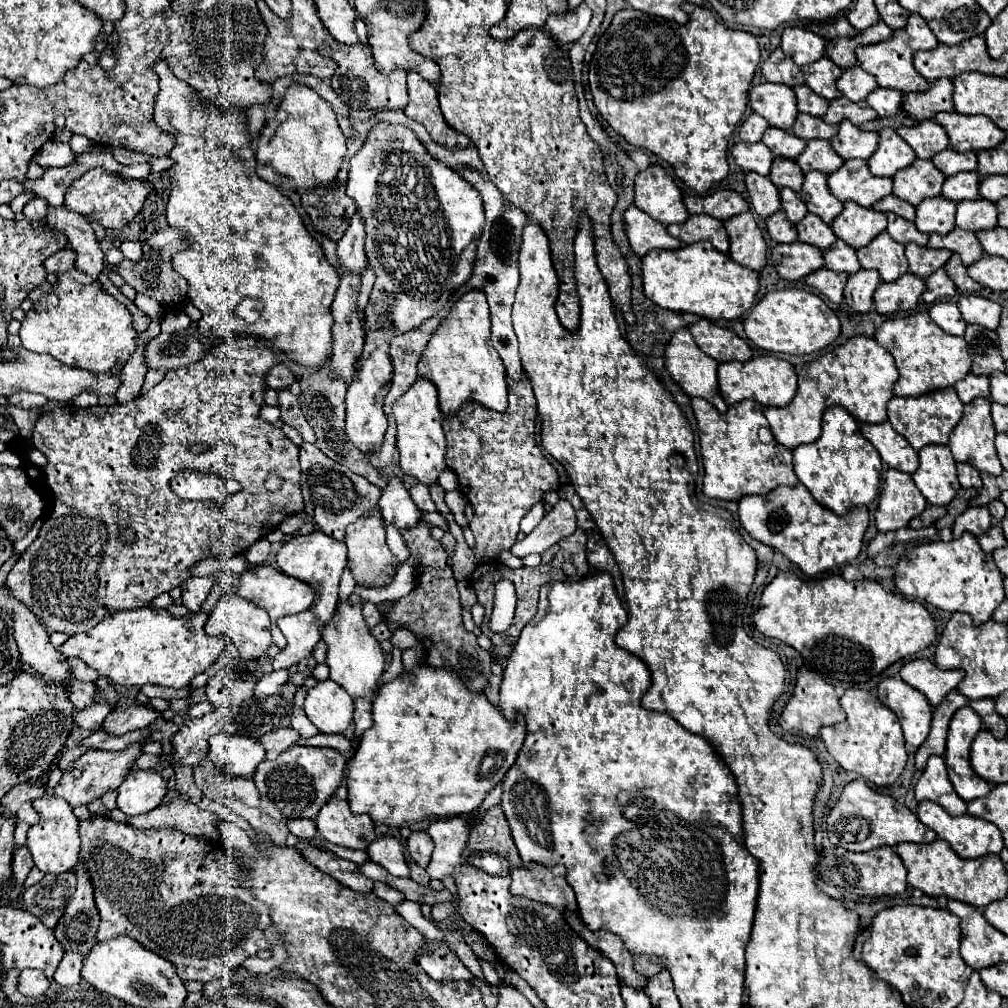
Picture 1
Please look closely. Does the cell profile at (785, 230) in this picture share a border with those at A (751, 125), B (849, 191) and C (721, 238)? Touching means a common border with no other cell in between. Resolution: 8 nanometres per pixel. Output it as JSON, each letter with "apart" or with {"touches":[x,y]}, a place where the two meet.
{"A":"apart","B":"apart","C":"apart"}

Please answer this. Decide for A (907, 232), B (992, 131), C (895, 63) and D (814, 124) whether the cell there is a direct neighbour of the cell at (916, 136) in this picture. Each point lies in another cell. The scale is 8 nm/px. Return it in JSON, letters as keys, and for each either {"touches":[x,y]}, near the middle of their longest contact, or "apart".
{"A":"apart","B":{"touches":[944,130]},"C":"apart","D":"apart"}

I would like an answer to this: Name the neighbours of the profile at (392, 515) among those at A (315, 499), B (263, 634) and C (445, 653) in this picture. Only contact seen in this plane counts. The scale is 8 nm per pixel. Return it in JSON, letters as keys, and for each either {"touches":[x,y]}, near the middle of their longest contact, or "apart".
{"A":{"touches":[379,498]},"B":"apart","C":{"touches":[411,526]}}

